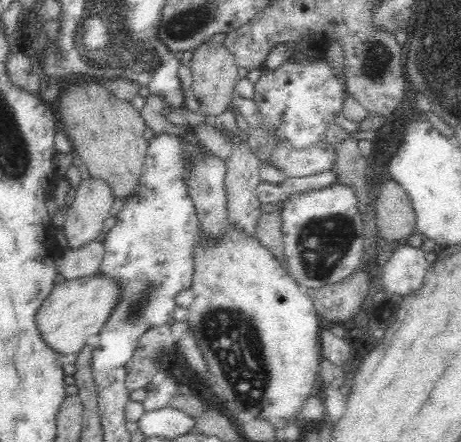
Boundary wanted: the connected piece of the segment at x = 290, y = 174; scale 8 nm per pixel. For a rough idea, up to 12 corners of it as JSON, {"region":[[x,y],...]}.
{"region":[[278,141],[270,163],[285,178],[329,171],[334,146]]}

